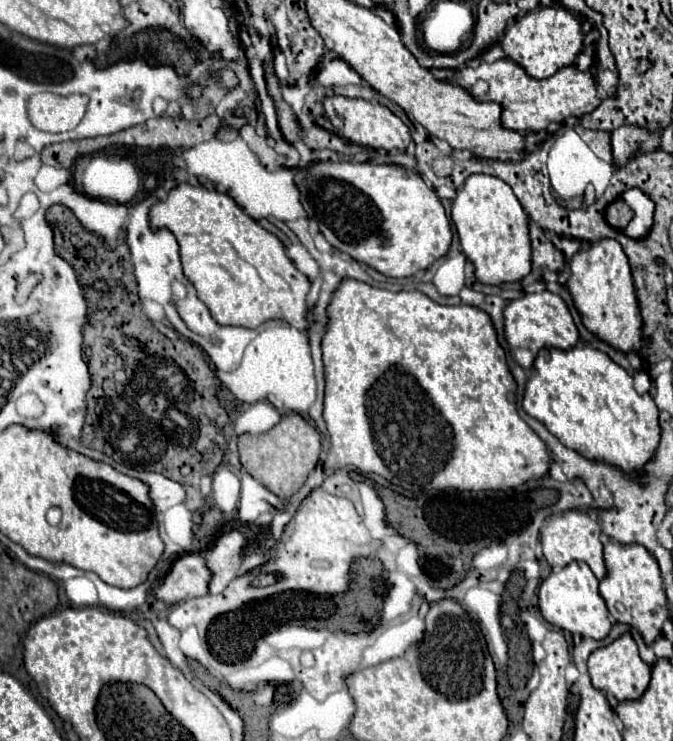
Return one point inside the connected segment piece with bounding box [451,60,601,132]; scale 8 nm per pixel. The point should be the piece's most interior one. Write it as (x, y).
(528, 104)

